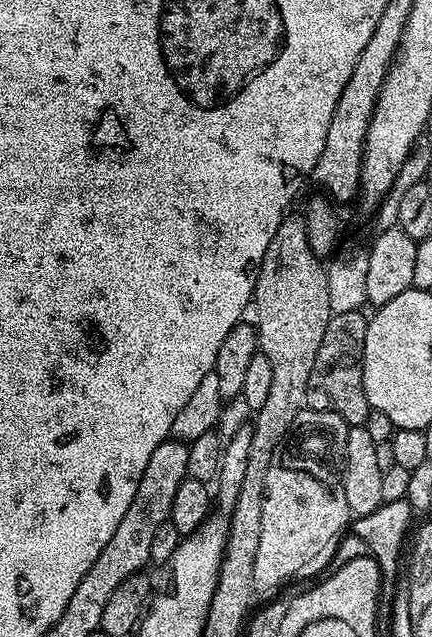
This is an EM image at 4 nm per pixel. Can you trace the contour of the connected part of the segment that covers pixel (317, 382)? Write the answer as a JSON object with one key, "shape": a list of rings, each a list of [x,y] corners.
{"shape":[[[347,311],[330,316],[327,331],[323,331],[323,343],[319,343],[319,355],[315,355],[315,367],[311,367],[311,379],[307,379],[305,408],[335,411],[335,415],[351,427],[364,425],[370,411],[361,366],[369,326],[366,314],[363,314],[361,311]]]}

